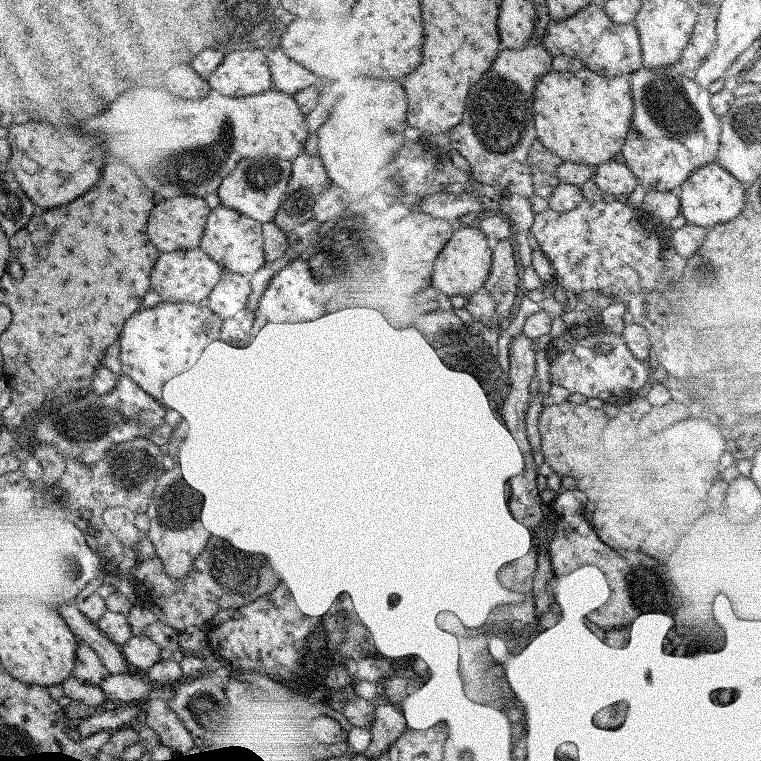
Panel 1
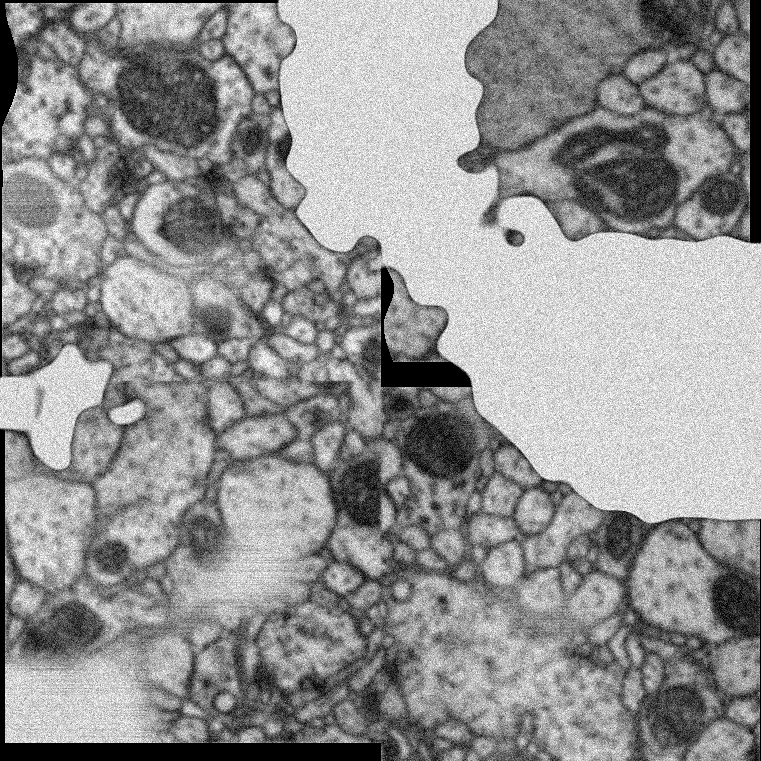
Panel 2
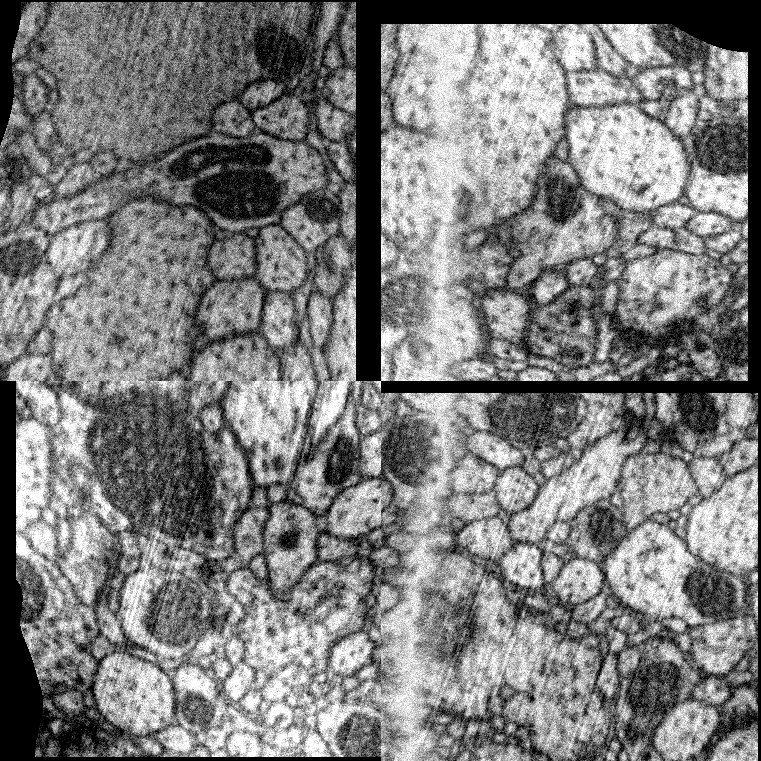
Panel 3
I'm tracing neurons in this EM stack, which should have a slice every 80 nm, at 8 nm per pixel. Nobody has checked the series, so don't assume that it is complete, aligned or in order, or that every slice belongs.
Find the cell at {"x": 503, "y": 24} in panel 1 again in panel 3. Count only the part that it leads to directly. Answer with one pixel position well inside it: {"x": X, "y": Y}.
{"x": 576, "y": 51}

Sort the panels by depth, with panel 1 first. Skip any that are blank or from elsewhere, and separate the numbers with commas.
1, 2, 3

